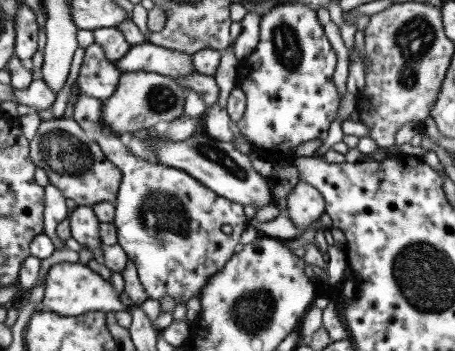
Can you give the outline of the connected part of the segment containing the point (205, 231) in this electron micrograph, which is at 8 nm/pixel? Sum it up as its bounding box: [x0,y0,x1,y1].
[71,91,249,303]

